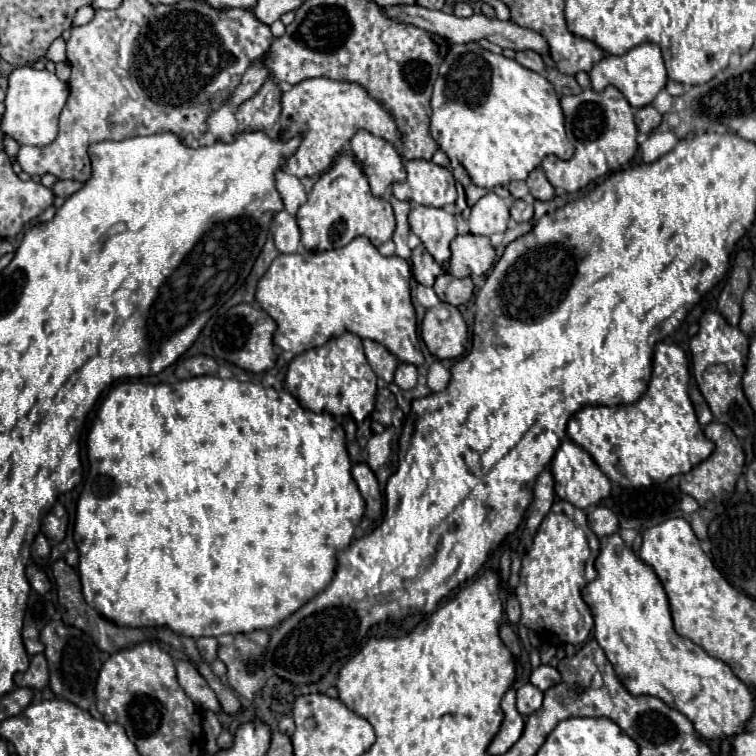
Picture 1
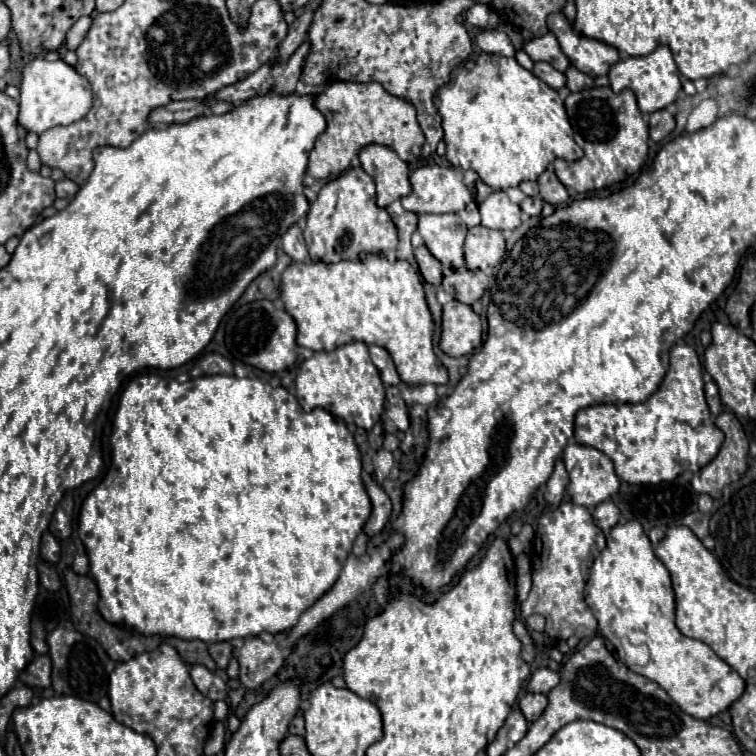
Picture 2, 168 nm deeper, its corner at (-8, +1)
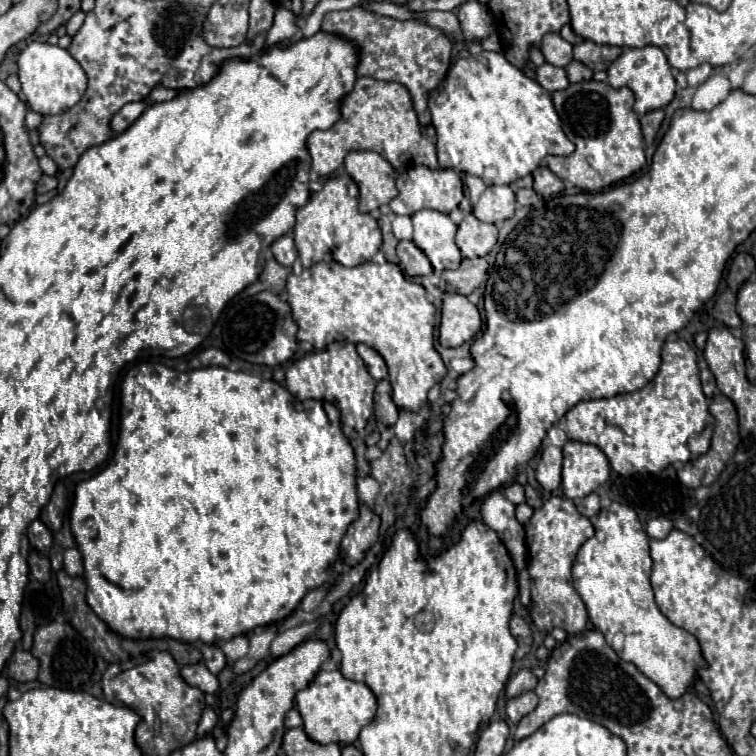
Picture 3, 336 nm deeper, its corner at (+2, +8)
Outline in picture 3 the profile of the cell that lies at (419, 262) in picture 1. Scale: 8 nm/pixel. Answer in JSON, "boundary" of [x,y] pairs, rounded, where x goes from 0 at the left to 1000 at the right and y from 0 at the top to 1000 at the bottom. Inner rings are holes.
{"boundary":[[[529,319],[524,327],[524,335],[526,335],[526,343],[529,343],[537,364],[548,366],[548,364],[569,364],[571,361],[571,351],[569,351],[566,340],[545,319]]]}

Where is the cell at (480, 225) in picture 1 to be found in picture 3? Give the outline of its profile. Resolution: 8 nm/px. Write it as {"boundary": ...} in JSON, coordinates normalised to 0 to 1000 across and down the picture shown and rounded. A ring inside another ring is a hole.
{"boundary":[[[651,245],[638,255],[624,282],[640,295],[659,295],[675,290],[680,279],[683,279],[680,253],[672,245]]]}

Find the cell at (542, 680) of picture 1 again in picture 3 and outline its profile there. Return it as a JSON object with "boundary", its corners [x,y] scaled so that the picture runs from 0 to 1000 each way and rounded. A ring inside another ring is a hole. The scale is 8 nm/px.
{"boundary":[[[690,885],[685,888],[669,906],[669,925],[677,925],[677,922],[685,922],[696,914],[704,914],[709,909],[709,896],[698,888],[698,885]]]}

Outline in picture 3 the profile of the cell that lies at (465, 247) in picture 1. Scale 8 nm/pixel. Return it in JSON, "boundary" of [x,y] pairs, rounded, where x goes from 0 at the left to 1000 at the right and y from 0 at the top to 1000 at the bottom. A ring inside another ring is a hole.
{"boundary":[[[619,284],[608,298],[603,308],[603,324],[608,327],[611,337],[624,340],[640,340],[651,332],[659,316],[656,298],[638,295],[627,284]]]}

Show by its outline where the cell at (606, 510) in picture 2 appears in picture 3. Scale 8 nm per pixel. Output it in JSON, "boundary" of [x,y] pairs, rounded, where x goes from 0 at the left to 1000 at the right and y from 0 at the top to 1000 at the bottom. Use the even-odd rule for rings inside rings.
{"boundary":[[[780,652],[778,657],[767,660],[767,679],[778,687],[786,687],[794,676],[794,657],[788,652]]]}

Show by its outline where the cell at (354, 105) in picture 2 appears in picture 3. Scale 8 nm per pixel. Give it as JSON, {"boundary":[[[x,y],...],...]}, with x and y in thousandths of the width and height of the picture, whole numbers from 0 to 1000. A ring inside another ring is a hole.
{"boundary":[[[474,102],[466,123],[452,136],[452,157],[434,173],[415,173],[407,181],[407,200],[413,205],[413,226],[423,234],[442,229],[463,200],[497,200],[503,202],[526,229],[540,226],[550,218],[579,224],[577,194],[558,176],[542,120],[532,110],[500,107],[492,102]]]}

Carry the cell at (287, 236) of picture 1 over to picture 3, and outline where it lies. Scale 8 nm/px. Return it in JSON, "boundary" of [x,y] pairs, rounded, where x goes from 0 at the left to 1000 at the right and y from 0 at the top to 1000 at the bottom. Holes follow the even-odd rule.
{"boundary":[[[373,311],[370,316],[365,316],[357,327],[362,343],[376,351],[376,353],[386,353],[389,343],[394,340],[394,332],[392,332],[392,324],[389,324],[389,316],[384,311]]]}

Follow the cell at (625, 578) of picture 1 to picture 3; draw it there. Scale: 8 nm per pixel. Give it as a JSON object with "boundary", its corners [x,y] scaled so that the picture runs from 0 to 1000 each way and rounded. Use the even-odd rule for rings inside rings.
{"boundary":[[[810,663],[804,671],[794,673],[786,700],[788,700],[788,708],[770,721],[757,750],[757,771],[759,771],[759,779],[767,784],[770,795],[775,798],[780,821],[791,835],[799,837],[804,851],[815,837],[825,837],[828,845],[825,845],[823,872],[836,874],[857,898],[868,901],[884,922],[905,919],[921,896],[921,885],[931,882],[934,877],[929,872],[923,848],[910,835],[886,824],[884,816],[870,806],[865,795],[865,782],[860,774],[860,758],[862,758],[862,739],[860,739],[860,724],[857,724],[860,710],[849,700],[844,679],[831,668]]]}

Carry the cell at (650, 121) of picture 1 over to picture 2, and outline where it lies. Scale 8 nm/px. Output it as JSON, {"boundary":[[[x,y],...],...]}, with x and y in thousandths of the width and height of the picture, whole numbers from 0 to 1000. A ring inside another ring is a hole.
{"boundary":[[[870,146],[870,148],[862,148],[860,151],[860,183],[865,188],[873,188],[878,185],[889,172],[892,172],[892,153],[884,148],[884,146]]]}

